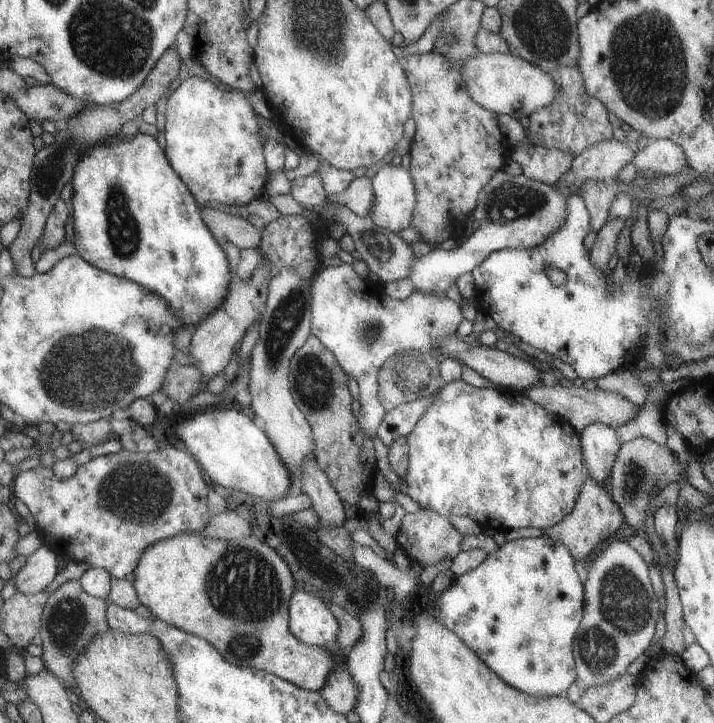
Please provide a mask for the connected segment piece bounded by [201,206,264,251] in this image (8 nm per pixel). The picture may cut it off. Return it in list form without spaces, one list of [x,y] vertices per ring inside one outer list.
[[[205,206],[201,207],[201,213],[219,244],[232,243],[242,251],[259,247],[264,230],[252,226],[246,218]]]

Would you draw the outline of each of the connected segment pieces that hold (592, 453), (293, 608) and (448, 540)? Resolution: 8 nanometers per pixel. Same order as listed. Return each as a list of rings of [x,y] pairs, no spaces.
[[[593,423],[582,430],[582,449],[586,450],[586,465],[590,478],[607,483],[612,466],[622,445],[616,430],[603,423]]]
[[[306,590],[294,593],[289,604],[289,627],[303,643],[336,648],[338,621],[323,600]]]
[[[419,509],[406,513],[395,540],[411,556],[412,560],[422,565],[432,565],[444,560],[453,559],[461,550],[460,543],[464,536],[450,523],[449,517],[430,509]]]

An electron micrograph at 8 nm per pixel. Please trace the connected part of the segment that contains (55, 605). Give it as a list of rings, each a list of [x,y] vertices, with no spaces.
[[[71,580],[61,585],[50,596],[43,615],[43,626],[40,635],[40,643],[43,646],[43,661],[45,667],[54,672],[70,690],[79,690],[76,677],[76,664],[80,656],[90,648],[90,644],[96,640],[98,634],[110,632],[110,620],[108,620],[108,600],[94,597],[89,594],[81,580]]]

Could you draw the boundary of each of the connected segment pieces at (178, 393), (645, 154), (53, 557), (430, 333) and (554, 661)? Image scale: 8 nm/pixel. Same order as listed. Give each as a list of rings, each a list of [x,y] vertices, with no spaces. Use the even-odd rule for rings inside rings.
[[[176,364],[174,369],[167,371],[166,382],[160,390],[183,405],[206,388],[201,385],[201,370],[196,365]]]
[[[652,139],[644,150],[632,158],[637,170],[652,171],[655,174],[672,175],[687,166],[684,150],[669,139]]]
[[[42,546],[31,555],[26,567],[18,574],[16,583],[18,589],[26,594],[39,594],[56,580],[60,572],[59,554],[50,546]]]
[[[350,264],[328,267],[314,277],[313,326],[316,336],[324,346],[337,356],[338,363],[360,386],[361,403],[358,422],[362,430],[376,438],[378,428],[387,414],[378,398],[378,374],[381,367],[395,353],[416,350],[438,356],[436,348],[444,336],[457,332],[464,321],[460,304],[445,295],[414,292],[406,300],[394,300],[385,294],[381,283],[360,280]]]
[[[549,537],[515,539],[498,546],[494,551],[487,554],[487,557],[476,568],[465,572],[455,578],[451,586],[439,597],[440,607],[439,620],[450,630],[454,631],[485,663],[492,668],[506,683],[536,698],[551,697],[566,693],[568,687],[577,680],[576,659],[574,658],[573,646],[576,644],[576,632],[580,628],[582,612],[582,582],[574,568],[574,560],[570,553],[572,551],[565,544],[554,541]]]

